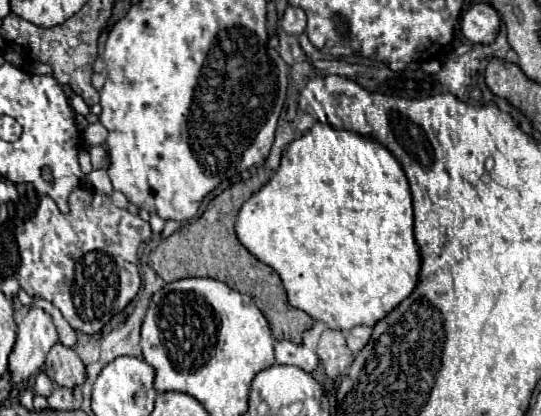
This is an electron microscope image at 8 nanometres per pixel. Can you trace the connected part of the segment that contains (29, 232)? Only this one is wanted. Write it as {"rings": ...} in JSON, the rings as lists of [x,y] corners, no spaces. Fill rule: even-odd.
{"rings":[[[80,185],[70,193],[68,205],[70,211],[64,214],[49,196],[42,196],[36,215],[16,229],[16,243],[20,249],[20,269],[16,277],[30,297],[42,297],[54,303],[72,329],[96,335],[108,325],[112,315],[120,313],[140,291],[142,281],[136,253],[138,245],[152,235],[152,229],[138,215],[116,207],[108,195],[100,195],[86,185]]]}

